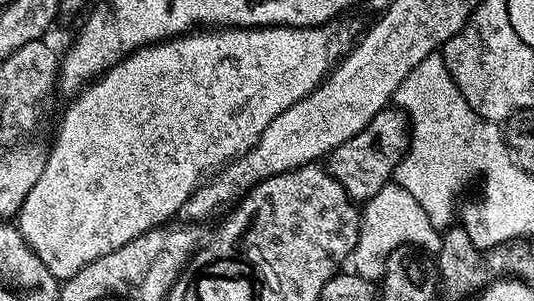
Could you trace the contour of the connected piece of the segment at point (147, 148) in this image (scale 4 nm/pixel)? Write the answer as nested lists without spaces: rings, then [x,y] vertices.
[[[334,22],[322,27],[224,27],[222,29],[196,29],[186,35],[176,35],[173,39],[165,39],[162,43],[151,43],[148,47],[140,47],[133,54],[127,55],[117,65],[113,65],[105,74],[87,84],[78,95],[70,100],[67,112],[59,123],[59,132],[46,152],[41,169],[41,177],[37,177],[37,185],[29,189],[25,201],[17,216],[17,226],[23,240],[41,257],[45,269],[53,273],[60,281],[72,279],[85,265],[105,257],[105,253],[113,253],[121,249],[121,245],[129,245],[137,237],[147,231],[174,220],[183,210],[185,201],[201,186],[212,173],[220,167],[226,167],[232,159],[239,158],[256,143],[265,133],[269,121],[289,105],[297,105],[297,101],[313,93],[320,87],[332,70],[333,61],[344,54],[343,35],[335,28]]]

